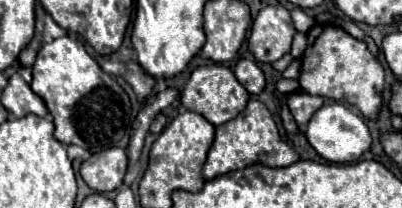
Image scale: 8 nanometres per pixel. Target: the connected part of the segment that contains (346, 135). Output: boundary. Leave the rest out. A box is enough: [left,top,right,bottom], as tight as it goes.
[305,103,371,163]

